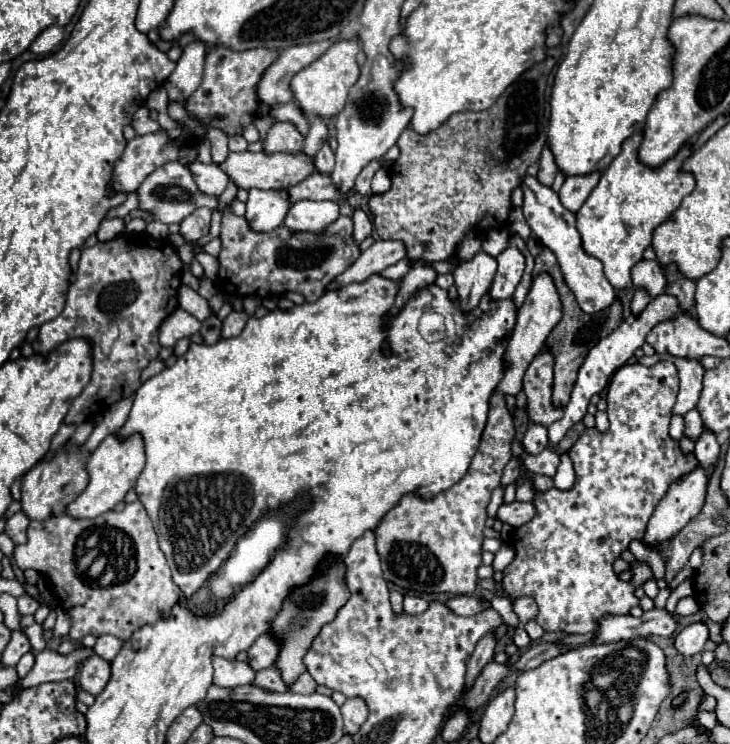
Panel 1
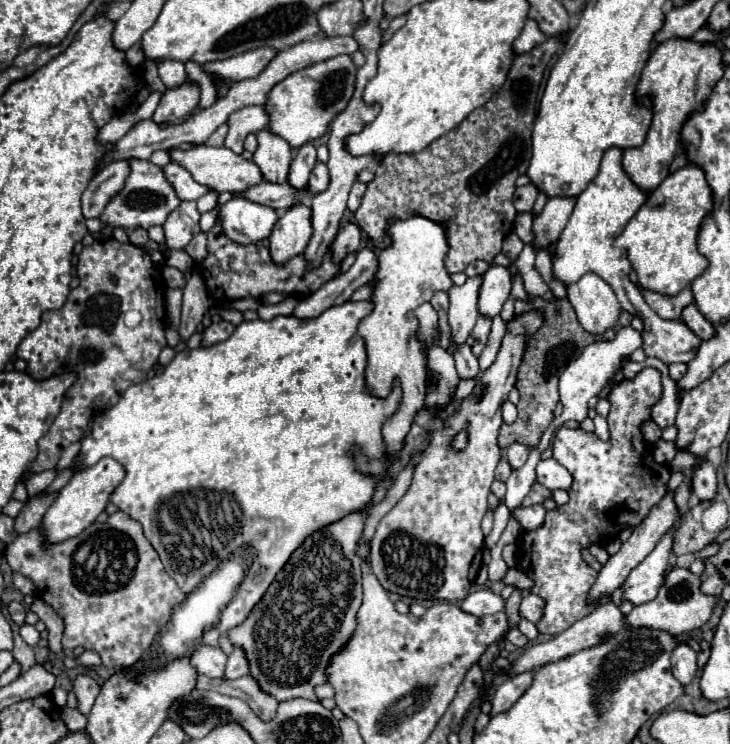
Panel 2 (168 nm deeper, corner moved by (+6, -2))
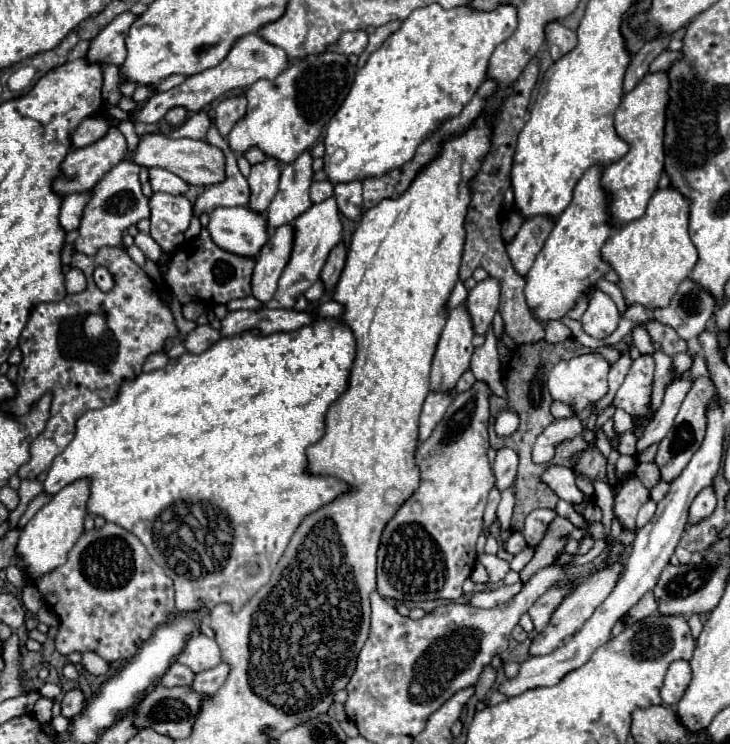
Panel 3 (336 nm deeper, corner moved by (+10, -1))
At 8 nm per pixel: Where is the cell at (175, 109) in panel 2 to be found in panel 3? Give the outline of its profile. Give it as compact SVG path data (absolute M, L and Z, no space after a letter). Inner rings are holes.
M174 107L172 111L168 111L168 115L164 119L166 119L168 125L178 127L178 125L182 125L186 121L186 117L188 117L188 111L184 111L184 107Z

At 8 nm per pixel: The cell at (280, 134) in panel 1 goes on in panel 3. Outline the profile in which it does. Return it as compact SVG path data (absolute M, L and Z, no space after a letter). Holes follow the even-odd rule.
M266 159L264 163L254 165L248 177L248 185L252 191L248 209L256 213L266 213L270 201L278 191L278 181L280 181L280 163L276 163L276 159Z

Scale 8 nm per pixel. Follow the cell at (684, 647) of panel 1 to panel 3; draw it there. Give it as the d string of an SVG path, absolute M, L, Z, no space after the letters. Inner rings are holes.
M674 661L670 665L666 679L664 679L664 685L660 689L662 703L666 707L676 707L678 699L682 697L686 687L690 685L690 679L692 679L692 671L690 671L688 661Z

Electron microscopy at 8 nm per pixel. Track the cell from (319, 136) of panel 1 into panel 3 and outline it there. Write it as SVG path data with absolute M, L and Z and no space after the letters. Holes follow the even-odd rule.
M304 151L304 155L300 155L294 163L282 167L278 193L266 211L270 231L292 223L308 207L312 207L312 201L308 197L310 185L312 185L312 157L308 151Z

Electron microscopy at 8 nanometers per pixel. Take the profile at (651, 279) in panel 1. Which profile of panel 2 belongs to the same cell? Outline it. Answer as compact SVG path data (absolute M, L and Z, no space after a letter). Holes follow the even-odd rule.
M640 288L646 304L658 312L662 318L670 318L670 320L680 320L680 310L692 302L692 292L690 290L682 290L676 296L664 296L660 292L648 292L646 288Z

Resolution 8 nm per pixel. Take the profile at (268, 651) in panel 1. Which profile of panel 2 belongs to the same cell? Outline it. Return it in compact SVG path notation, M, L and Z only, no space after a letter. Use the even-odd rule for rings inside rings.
M234 648L234 652L228 656L228 664L226 664L226 680L232 678L240 678L248 674L248 658L244 656L242 648Z

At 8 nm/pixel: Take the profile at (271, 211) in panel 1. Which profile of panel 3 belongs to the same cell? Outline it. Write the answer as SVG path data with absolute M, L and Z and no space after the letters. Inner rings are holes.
M216 207L210 213L208 233L220 249L250 259L268 241L266 219L248 207Z

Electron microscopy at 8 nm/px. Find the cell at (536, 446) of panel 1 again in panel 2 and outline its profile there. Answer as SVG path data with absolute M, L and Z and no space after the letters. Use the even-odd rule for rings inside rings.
M512 444L506 448L506 458L508 458L512 470L524 466L524 462L528 460L528 454L530 454L530 448L526 444Z

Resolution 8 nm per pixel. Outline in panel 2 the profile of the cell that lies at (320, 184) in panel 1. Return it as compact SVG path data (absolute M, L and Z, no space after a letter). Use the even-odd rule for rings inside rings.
M262 182L258 186L248 188L246 192L242 192L242 196L246 196L252 202L270 206L278 212L288 210L290 206L302 202L308 196L308 188L292 188L292 184L284 182L284 184L272 184L272 182Z

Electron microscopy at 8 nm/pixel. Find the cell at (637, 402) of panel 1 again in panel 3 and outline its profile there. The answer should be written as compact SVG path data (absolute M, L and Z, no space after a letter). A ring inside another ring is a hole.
M588 447L584 453L578 455L574 471L584 475L584 477L590 477L592 481L596 477L600 477L608 483L608 479L606 479L606 459L596 451L596 447Z

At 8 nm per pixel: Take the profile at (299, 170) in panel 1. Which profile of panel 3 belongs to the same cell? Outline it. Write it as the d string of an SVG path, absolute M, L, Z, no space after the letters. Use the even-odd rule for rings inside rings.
M146 133L140 137L136 149L128 153L128 159L138 163L140 167L162 167L176 173L188 185L214 185L224 179L224 155L218 147L212 147L206 141L194 139L172 139L162 133Z

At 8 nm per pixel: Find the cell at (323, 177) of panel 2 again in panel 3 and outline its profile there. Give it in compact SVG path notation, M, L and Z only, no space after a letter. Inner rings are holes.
M318 181L318 183L312 183L312 187L310 187L312 203L322 203L324 199L328 199L332 195L334 195L334 185L328 181Z

